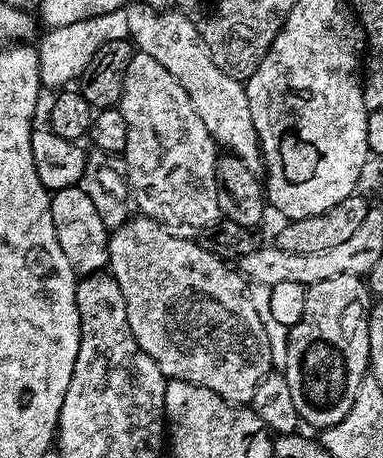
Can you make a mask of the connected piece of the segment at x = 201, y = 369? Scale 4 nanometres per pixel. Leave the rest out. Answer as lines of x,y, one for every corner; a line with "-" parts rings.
140,214
134,215
125,224
112,229
108,249
109,262
107,268
115,278
115,282
119,282
119,290
123,290
123,302
127,306
127,326
131,326
131,334
135,334
135,342
141,347
142,352
146,352
151,357
155,366
159,366
163,375
169,380
182,380
183,382
191,382
195,386
203,386
207,390
219,394
219,398
223,398
229,404
252,405
253,395
259,386
259,382
263,382
266,376
270,375
274,363
271,358
271,346
267,338
267,330
263,326
263,322
259,322
259,314
253,305
254,297
245,293
245,286
247,286
245,276
237,270
232,272
229,269
232,267
226,261
220,260
218,256
207,250
203,250
196,239
171,234
162,224
155,222
150,216

